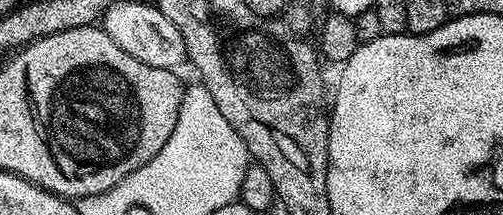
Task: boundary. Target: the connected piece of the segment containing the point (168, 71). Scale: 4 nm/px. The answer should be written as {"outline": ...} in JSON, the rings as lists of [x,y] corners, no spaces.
{"outline":[[[99,25],[79,26],[73,30],[63,30],[60,34],[44,34],[29,42],[20,50],[20,53],[24,55],[24,66],[28,66],[26,73],[28,94],[34,107],[35,117],[39,119],[43,129],[46,131],[46,142],[50,147],[50,152],[52,148],[52,158],[56,161],[56,166],[60,169],[61,176],[68,181],[69,192],[67,191],[67,193],[73,199],[94,196],[95,194],[105,194],[107,190],[112,188],[114,184],[121,182],[132,170],[145,166],[154,156],[158,156],[158,152],[162,152],[162,144],[166,144],[166,140],[170,140],[170,132],[174,132],[174,124],[178,120],[180,102],[184,98],[185,83],[180,83],[179,76],[168,66],[142,64],[134,56],[130,56],[130,52],[122,49],[108,35],[107,30]]]}

